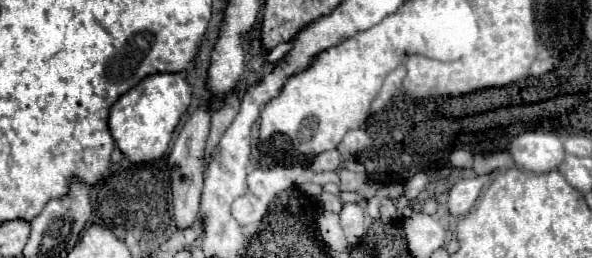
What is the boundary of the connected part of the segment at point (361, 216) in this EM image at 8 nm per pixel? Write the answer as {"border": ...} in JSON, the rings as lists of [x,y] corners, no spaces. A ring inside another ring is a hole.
{"border":[[[345,204],[341,210],[341,226],[349,242],[357,242],[365,234],[365,212],[359,204]]]}

